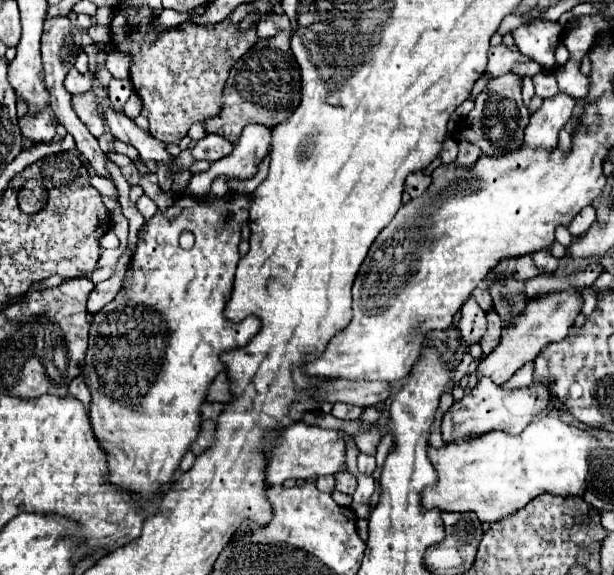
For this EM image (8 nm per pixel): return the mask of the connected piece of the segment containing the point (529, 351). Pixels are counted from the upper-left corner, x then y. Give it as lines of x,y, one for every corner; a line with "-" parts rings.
574,288
564,292
552,292
536,300
530,300
524,312
504,328
502,342
498,344
498,348
492,354
488,354
484,362
478,364
476,370
478,380
488,376
492,382
498,384
508,382
526,362
532,362
544,350
544,346
548,346
550,342
560,342
568,336
574,318
580,314
580,308
582,308
582,298

